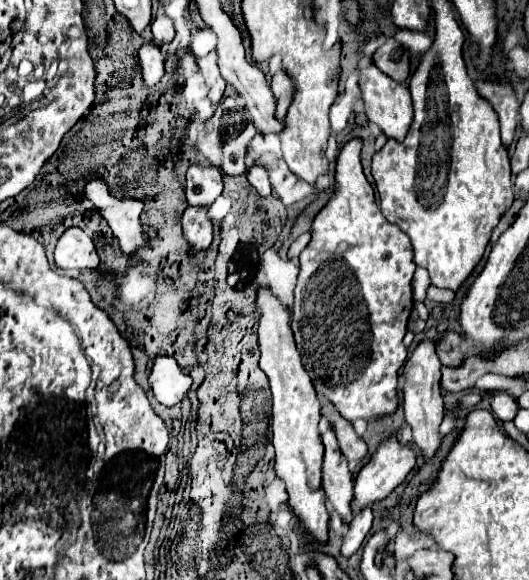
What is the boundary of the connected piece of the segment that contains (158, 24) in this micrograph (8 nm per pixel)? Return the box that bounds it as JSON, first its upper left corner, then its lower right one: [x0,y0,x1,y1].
[152,16,176,44]

